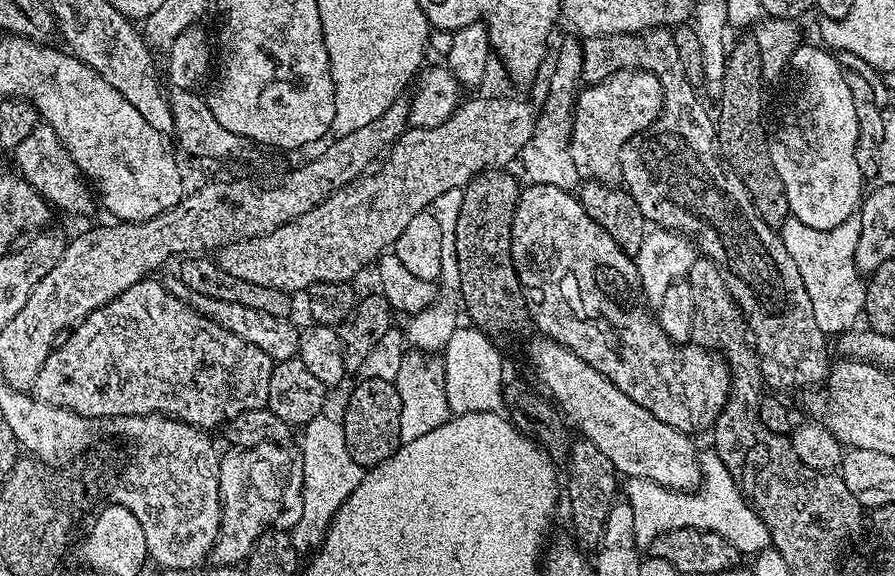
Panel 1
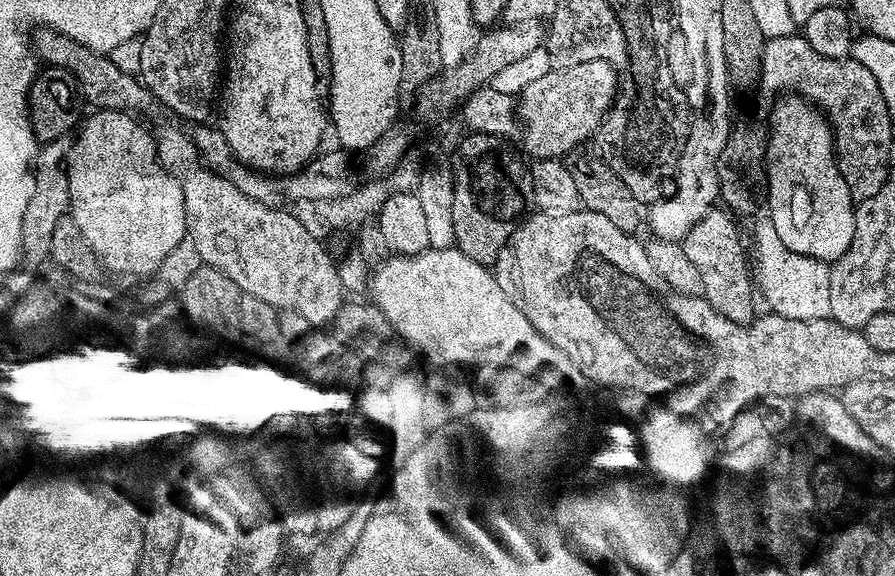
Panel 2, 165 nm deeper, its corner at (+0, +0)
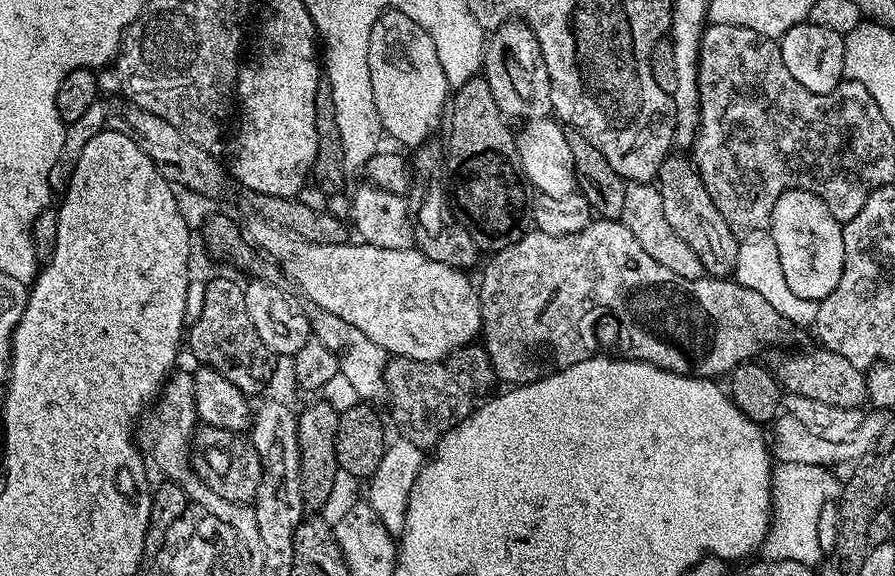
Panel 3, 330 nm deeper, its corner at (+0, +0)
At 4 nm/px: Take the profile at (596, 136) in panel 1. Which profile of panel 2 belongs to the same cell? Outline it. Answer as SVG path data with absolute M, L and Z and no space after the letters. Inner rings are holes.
M586 61L581 64L568 64L567 66L561 67L559 70L553 70L546 74L544 78L538 80L538 82L531 82L525 89L521 90L518 95L518 124L522 129L524 128L524 148L532 155L532 158L536 160L555 160L557 158L567 157L568 153L579 149L581 146L595 137L596 132L600 128L600 124L603 122L604 117L607 116L608 112L611 111L611 103L616 98L618 91L618 73L616 69L612 68L606 61Z

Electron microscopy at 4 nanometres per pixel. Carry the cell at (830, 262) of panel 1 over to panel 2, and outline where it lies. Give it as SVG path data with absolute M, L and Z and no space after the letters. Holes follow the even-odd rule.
M761 215L754 224L756 260L754 256L754 280L775 315L794 318L795 321L814 321L830 318L831 267L820 259L795 254L778 238L772 218Z

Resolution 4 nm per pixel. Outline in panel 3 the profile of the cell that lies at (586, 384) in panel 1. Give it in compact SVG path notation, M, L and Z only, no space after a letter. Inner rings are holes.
M252 218L248 228L246 224L246 236L249 241L257 249L260 248L300 287L299 295L305 301L313 300L311 303L317 308L322 308L330 314L338 314L338 318L345 319L354 326L358 326L358 330L362 330L362 334L366 334L366 338L371 338L373 342L378 342L378 346L382 346L385 352L395 356L408 356L410 359L418 360L435 360L443 361L454 350L458 350L462 346L473 343L481 335L482 325L480 322L480 293L477 285L467 280L465 273L459 268L451 268L442 262L434 262L434 258L426 258L426 254L417 252L415 247L406 250L386 250L383 252L378 246L370 246L363 242L349 242L347 244L319 244L318 242L306 242L302 238L298 238L294 234L290 234L286 230L282 230L278 226L274 226L270 222L259 218Z

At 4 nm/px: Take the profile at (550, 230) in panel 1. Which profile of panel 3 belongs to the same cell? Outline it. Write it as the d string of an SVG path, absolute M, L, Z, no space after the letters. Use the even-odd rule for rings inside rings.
M603 218L593 219L586 230L578 230L578 234L546 234L539 230L528 230L519 238L505 246L501 252L493 252L487 257L488 265L484 268L484 273L478 279L478 291L480 293L480 322L482 325L482 346L488 352L488 358L496 371L497 381L505 385L515 386L517 384L533 384L536 380L546 378L555 372L566 370L583 360L589 360L591 356L597 355L596 348L596 327L600 324L600 316L612 316L616 323L616 344L619 355L626 360L637 360L658 366L667 372L682 374L683 376L702 376L705 378L724 378L742 364L755 361L756 356L763 348L772 348L775 344L784 344L788 340L788 335L794 332L794 325L786 320L782 314L774 310L765 298L757 291L748 289L740 285L732 278L705 278L703 280L691 280L690 278L678 278L678 274L673 274L671 270L666 270L666 266L661 266L659 262L654 262L646 250L642 250L642 245L626 226L619 220L605 220Z

